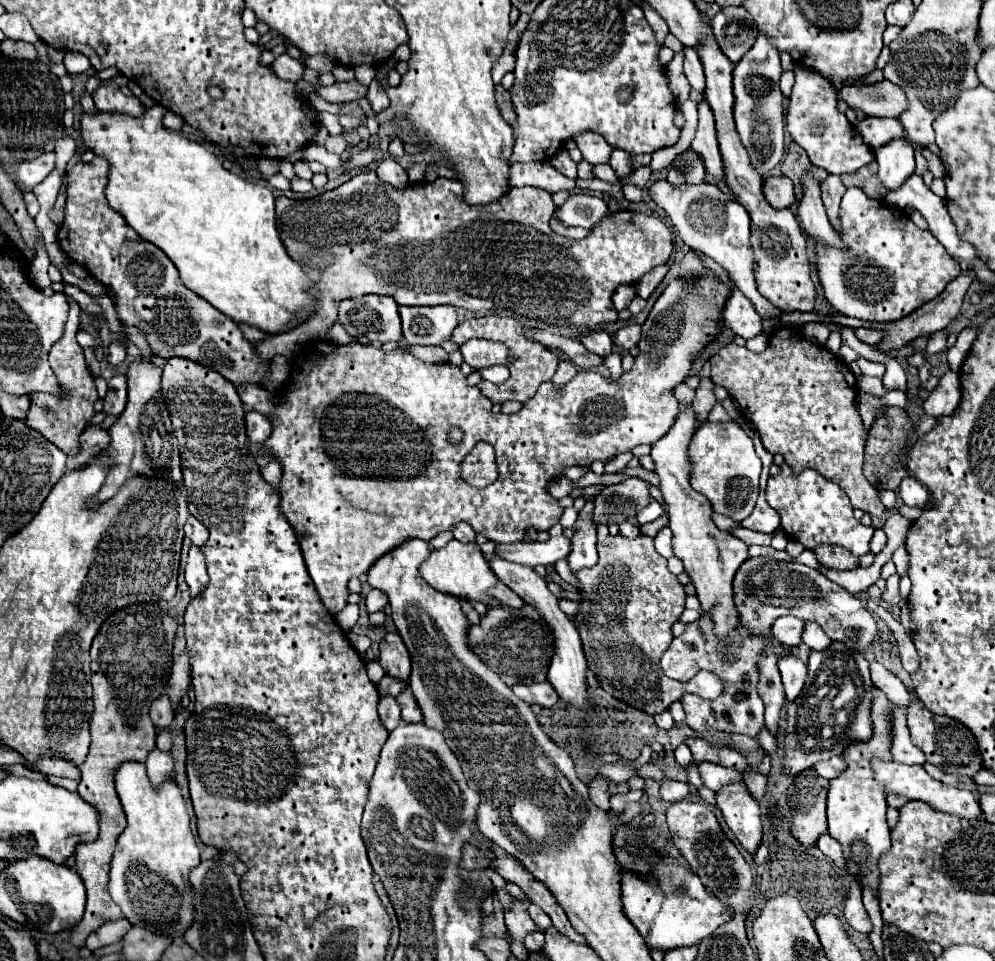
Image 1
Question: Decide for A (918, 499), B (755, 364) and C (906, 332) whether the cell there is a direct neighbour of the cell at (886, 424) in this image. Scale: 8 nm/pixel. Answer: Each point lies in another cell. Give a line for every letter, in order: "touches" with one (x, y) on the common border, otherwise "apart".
A: touches (901, 481)
B: touches (862, 466)
C: apart

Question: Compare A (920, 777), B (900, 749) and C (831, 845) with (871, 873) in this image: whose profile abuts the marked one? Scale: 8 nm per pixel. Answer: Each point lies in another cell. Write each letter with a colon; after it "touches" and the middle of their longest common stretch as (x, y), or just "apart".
A: touches (873, 771)
B: touches (890, 732)
C: touches (841, 848)

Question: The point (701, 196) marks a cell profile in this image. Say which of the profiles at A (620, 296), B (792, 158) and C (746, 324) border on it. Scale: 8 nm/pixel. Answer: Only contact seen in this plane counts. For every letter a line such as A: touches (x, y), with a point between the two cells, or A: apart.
A: apart
B: apart
C: touches (749, 301)

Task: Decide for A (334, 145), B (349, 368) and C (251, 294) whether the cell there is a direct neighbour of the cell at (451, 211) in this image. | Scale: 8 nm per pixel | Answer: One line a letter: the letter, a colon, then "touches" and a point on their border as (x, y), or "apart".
A: apart
B: touches (552, 385)
C: touches (293, 259)

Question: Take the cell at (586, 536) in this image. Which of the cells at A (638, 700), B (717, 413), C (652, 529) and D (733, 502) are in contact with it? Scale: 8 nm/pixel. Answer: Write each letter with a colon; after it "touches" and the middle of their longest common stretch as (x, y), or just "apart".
A: touches (595, 563)
B: apart
C: apart
D: apart

